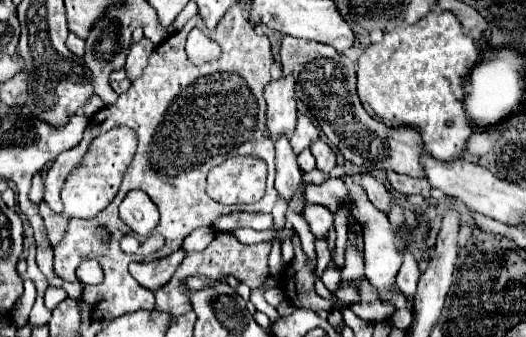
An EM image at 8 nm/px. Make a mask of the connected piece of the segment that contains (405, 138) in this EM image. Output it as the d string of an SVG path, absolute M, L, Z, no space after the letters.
M285 35L281 43L281 65L283 75L291 75L297 81L297 99L309 107L329 143L335 145L347 161L375 171L395 171L409 177L425 177L421 157L427 155L427 151L421 143L421 135L409 127L387 127L363 109L355 89L355 63L351 59L343 57L343 53L329 45Z

